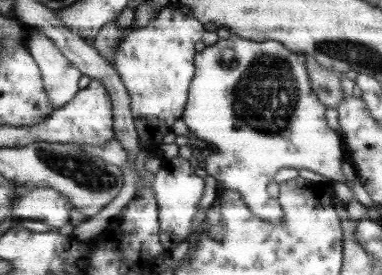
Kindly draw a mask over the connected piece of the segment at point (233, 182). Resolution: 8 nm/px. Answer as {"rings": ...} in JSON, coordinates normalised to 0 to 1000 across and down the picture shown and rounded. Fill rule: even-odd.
{"rings":[[[602,127],[573,138],[565,160],[539,167],[513,196],[513,269],[500,298],[492,400],[482,396],[476,436],[500,484],[539,516],[537,553],[513,585],[534,589],[550,640],[571,655],[571,676],[592,691],[628,691],[644,745],[696,807],[736,811],[741,764],[725,724],[707,716],[696,684],[717,655],[733,611],[814,618],[851,640],[859,658],[906,662],[895,596],[906,585],[895,513],[874,469],[859,465],[843,378],[812,320],[798,244],[798,204],[754,182],[712,149],[670,156],[660,142]]]}

